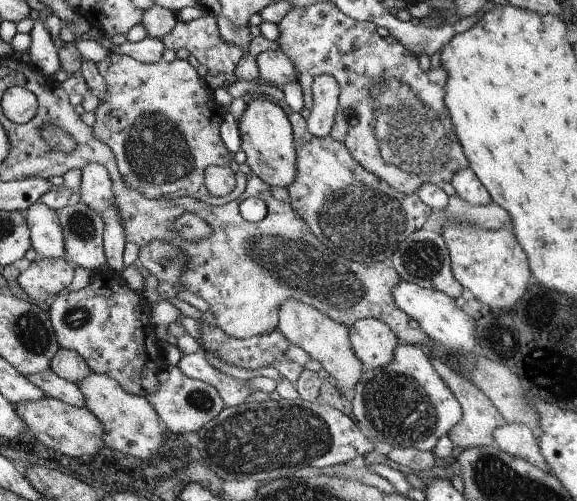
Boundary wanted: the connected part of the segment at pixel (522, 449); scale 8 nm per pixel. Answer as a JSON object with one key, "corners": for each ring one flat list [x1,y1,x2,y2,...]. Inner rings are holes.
{"corners":[[506,422,492,433,494,443,500,450,512,456,526,459,539,469,551,472,546,459,540,453,535,431,524,423]]}

